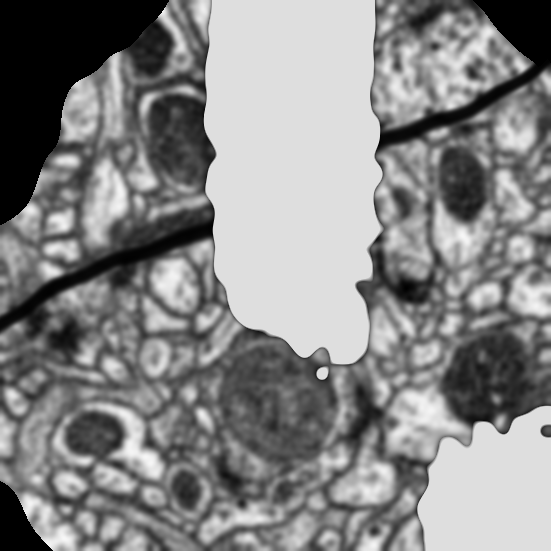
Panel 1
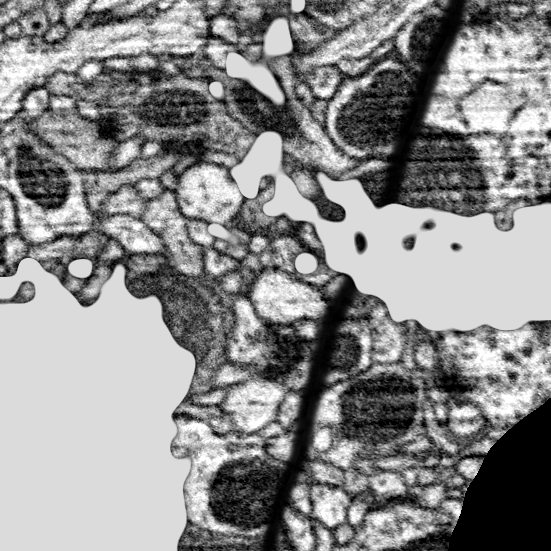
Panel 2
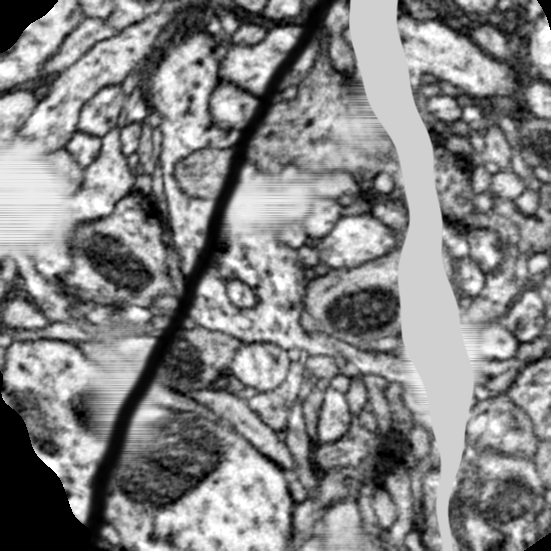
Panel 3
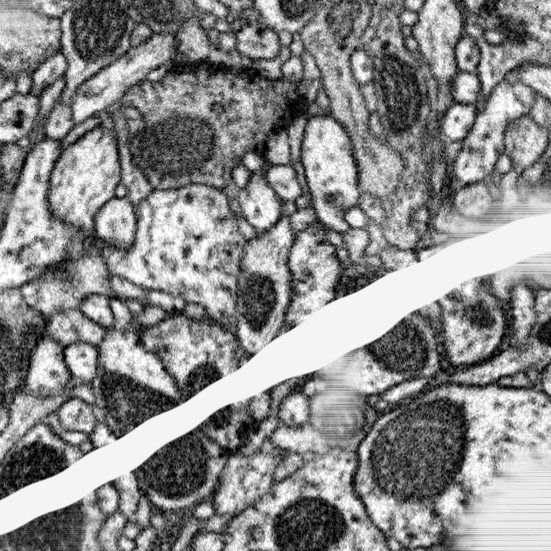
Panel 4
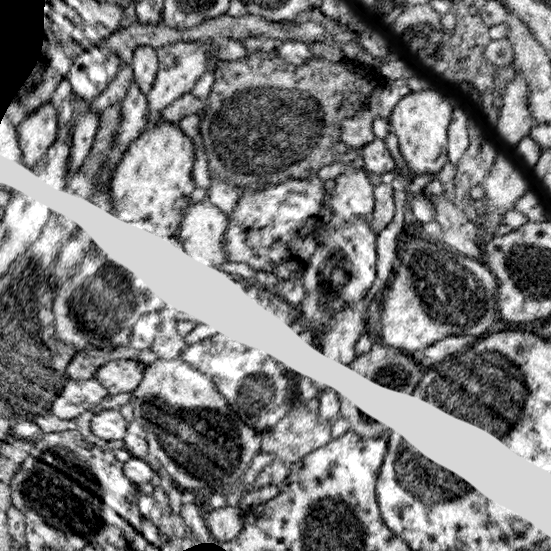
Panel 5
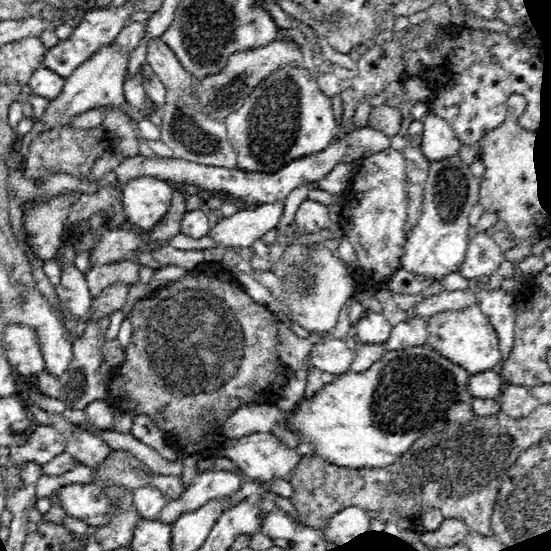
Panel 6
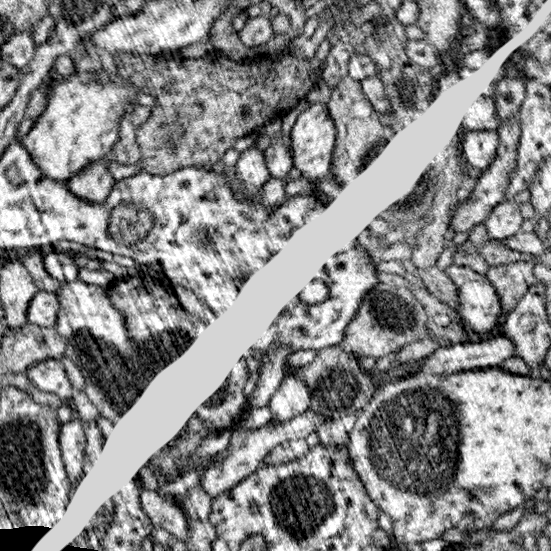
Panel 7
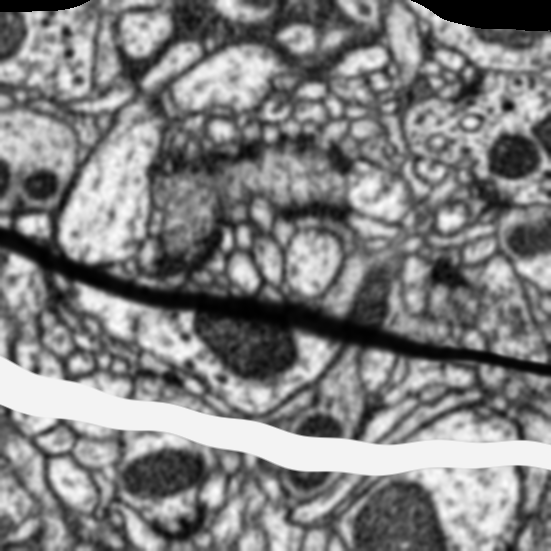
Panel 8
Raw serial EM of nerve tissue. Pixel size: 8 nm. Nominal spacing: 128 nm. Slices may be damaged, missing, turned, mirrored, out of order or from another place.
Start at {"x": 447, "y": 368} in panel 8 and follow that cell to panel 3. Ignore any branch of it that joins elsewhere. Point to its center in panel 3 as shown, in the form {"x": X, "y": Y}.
{"x": 273, "y": 408}

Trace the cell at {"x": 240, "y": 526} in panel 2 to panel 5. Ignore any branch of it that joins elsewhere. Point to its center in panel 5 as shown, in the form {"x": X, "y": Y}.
{"x": 108, "y": 292}

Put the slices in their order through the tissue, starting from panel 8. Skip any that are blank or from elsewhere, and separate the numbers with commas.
8, 3, 7, 4, 5, 2, 1, 6

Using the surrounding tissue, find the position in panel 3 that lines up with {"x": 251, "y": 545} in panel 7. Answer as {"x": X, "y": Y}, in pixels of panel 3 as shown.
{"x": 26, "y": 402}

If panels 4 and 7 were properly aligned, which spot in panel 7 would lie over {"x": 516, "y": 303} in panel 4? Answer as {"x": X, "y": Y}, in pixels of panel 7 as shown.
{"x": 529, "y": 289}

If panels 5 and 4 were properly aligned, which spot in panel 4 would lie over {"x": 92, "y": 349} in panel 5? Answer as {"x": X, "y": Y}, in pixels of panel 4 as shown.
{"x": 65, "y": 329}

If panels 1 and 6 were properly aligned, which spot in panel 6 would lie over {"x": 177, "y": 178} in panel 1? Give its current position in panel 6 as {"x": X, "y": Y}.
{"x": 187, "y": 65}

